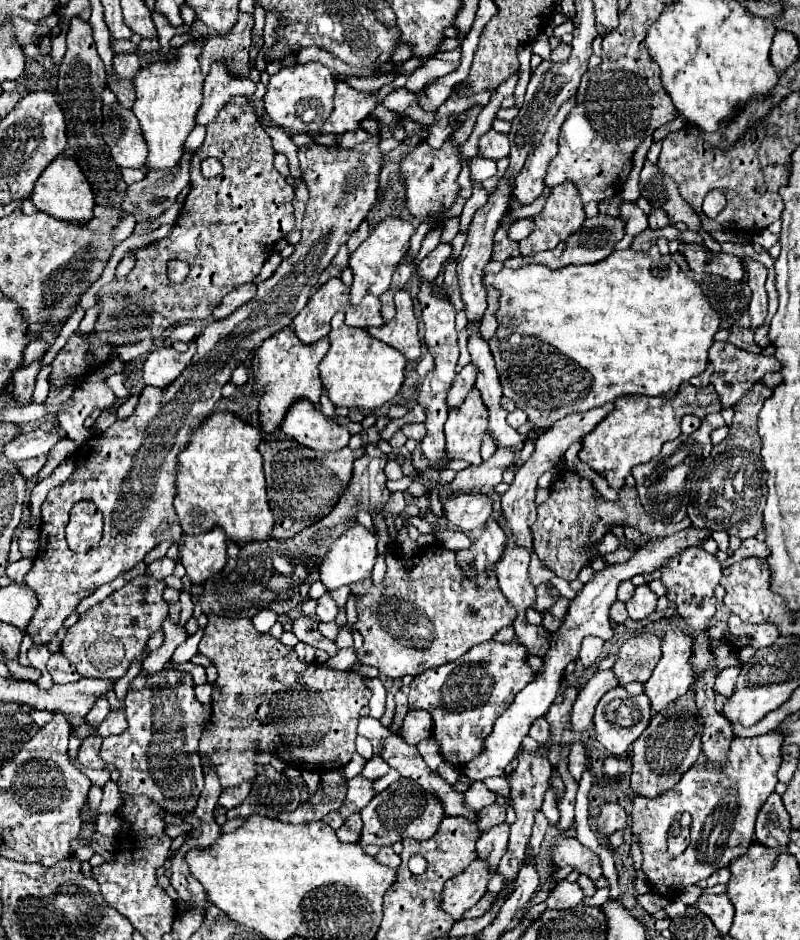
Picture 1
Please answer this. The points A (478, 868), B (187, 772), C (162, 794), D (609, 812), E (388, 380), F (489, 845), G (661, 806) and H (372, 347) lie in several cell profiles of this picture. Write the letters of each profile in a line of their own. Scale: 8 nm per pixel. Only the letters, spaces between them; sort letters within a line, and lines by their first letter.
A
B C
D
E H
F
G

